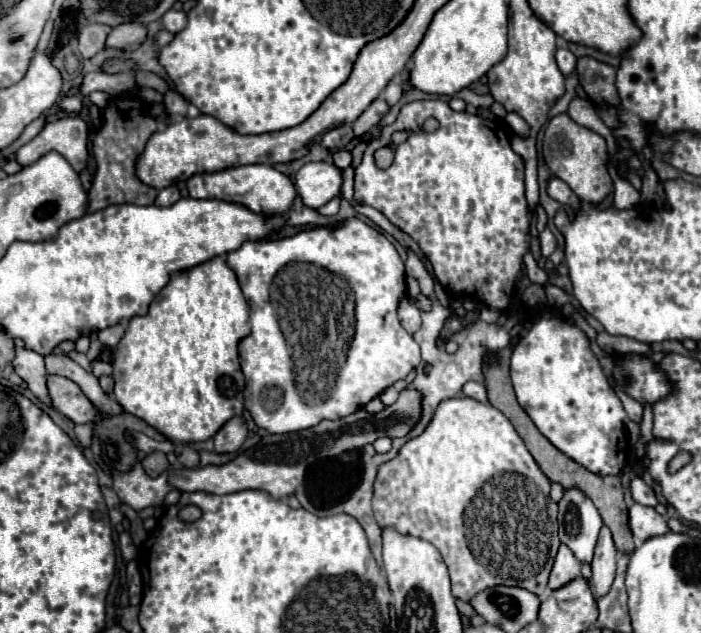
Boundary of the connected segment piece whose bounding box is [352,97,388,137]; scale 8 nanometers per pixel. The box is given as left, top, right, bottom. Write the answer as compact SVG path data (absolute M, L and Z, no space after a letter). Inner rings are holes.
M376 99L354 123L352 123L352 129L354 129L354 135L356 137L362 137L364 133L368 133L376 123L380 123L380 119L388 113L388 105L384 99Z

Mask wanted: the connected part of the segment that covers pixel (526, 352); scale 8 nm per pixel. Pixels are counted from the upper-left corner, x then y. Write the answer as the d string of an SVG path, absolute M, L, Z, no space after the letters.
M542 311L538 321L532 325L530 333L520 339L512 353L512 385L520 407L534 421L538 431L564 455L582 465L586 471L596 475L620 475L626 465L628 437L624 431L626 411L610 387L606 375L602 373L594 353L590 351L588 337L570 321L550 317L550 311Z

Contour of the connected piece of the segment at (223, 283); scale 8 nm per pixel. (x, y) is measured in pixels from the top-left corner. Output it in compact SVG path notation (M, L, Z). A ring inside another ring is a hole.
M220 257L172 275L168 285L150 303L148 313L128 321L124 339L118 343L114 353L116 403L158 429L166 439L178 443L212 439L224 423L244 411L244 377L238 363L238 343L248 335L250 317L246 299L236 273Z

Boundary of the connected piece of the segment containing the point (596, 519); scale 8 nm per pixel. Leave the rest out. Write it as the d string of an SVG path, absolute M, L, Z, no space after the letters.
M578 489L564 491L558 503L558 537L580 563L592 563L600 529L602 519L594 503Z

